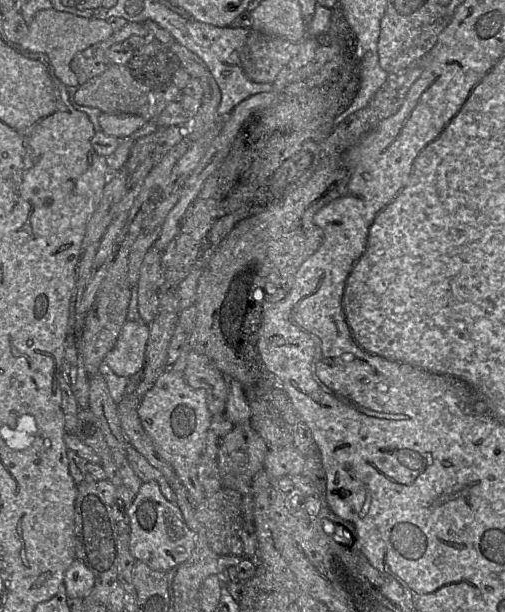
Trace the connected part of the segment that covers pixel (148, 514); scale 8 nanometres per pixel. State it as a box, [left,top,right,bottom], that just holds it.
[129,482,196,572]

